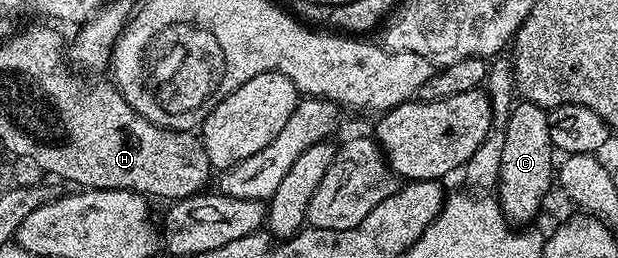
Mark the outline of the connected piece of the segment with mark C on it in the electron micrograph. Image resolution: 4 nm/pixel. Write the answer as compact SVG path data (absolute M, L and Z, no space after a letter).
M518 99L504 127L503 134L503 166L499 166L499 178L495 189L495 199L501 205L501 213L513 226L529 226L537 216L549 187L555 184L555 149L551 142L551 130L549 129L549 114L546 109L535 106L530 100Z

